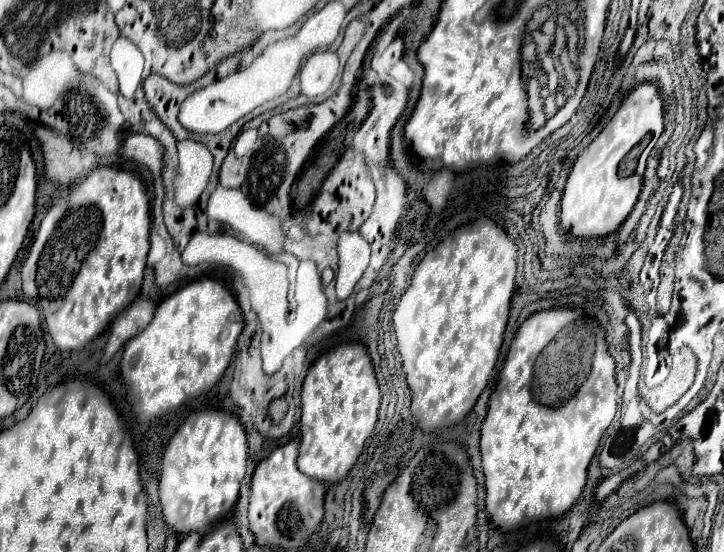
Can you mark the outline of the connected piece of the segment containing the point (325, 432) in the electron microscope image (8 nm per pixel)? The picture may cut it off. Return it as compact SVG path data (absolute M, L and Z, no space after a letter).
M346 343L318 357L302 385L302 419L300 419L300 455L298 467L318 481L342 481L344 473L354 467L366 439L378 421L380 389L374 375L372 359L364 345Z

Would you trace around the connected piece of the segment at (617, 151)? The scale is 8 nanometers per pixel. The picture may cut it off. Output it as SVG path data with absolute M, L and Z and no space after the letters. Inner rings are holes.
M652 83L638 85L620 105L620 109L614 113L614 117L608 121L608 125L602 129L602 133L586 145L564 187L562 195L562 209L560 209L560 225L566 233L582 239L590 237L604 237L608 233L614 233L624 219L630 215L630 211L636 205L636 199L642 189L642 175L646 169L646 159L656 145L658 137L662 135L662 99L658 95L658 89ZM646 135L652 135L650 145L644 149L642 157L638 159L636 173L630 177L622 177L618 173L620 161L628 155L628 151L638 145Z

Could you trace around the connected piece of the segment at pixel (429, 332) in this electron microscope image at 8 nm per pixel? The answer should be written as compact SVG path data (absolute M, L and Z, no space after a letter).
M486 217L458 227L452 235L440 241L436 249L428 251L416 267L412 283L394 311L394 329L406 381L412 391L410 411L422 431L432 433L442 427L452 427L476 405L492 375L504 341L510 299L514 293L514 275L516 245L492 219Z

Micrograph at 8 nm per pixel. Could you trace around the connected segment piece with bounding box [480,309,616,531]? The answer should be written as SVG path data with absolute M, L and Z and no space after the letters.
M548 309L530 315L520 325L510 345L506 363L500 371L498 385L490 395L488 415L482 423L480 453L482 453L482 471L486 477L486 511L490 521L502 531L512 531L532 519L560 517L566 511L570 511L570 507L582 495L588 477L588 465L600 445L600 439L616 415L614 359L608 353L604 333L596 335L596 353L594 353L592 371L588 379L582 383L578 393L568 403L564 403L560 409L550 409L532 399L530 383L532 383L536 357L550 343L550 339L554 339L556 333L562 331L566 325L570 325L574 319L578 319L578 315L572 309Z

